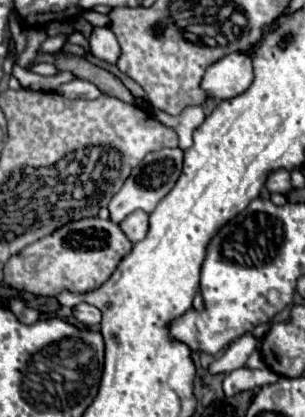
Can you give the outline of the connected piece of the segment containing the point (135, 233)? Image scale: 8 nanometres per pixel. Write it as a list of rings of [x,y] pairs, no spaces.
[[[132,213],[128,215],[122,223],[120,223],[120,229],[126,233],[126,237],[132,241],[132,243],[138,243],[146,237],[148,233],[148,215],[146,213]]]

